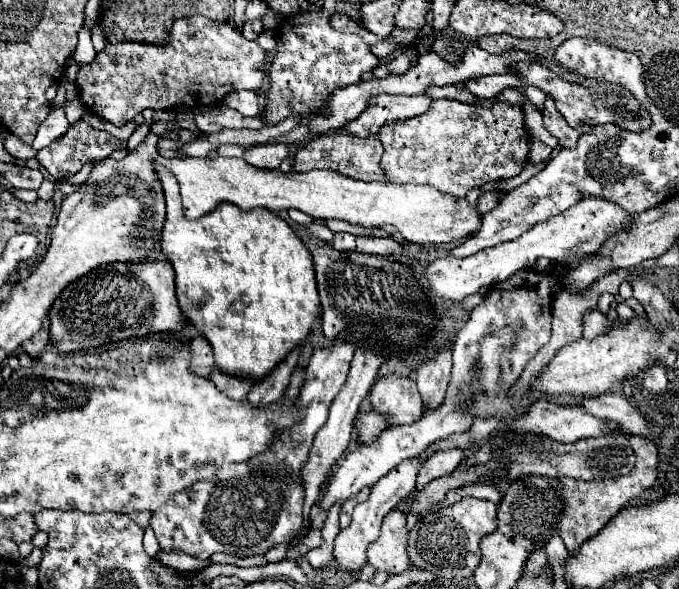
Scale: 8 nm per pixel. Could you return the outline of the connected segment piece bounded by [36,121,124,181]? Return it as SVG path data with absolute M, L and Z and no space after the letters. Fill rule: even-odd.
M76 121L76 123L70 125L70 129L66 131L64 137L56 139L52 145L44 147L42 151L38 151L38 157L36 157L36 159L40 161L40 165L42 165L56 181L64 181L64 179L72 177L74 173L78 173L84 163L106 159L112 151L122 149L122 147L124 147L124 141L122 141L122 139L116 139L116 137L110 135L110 133L92 129L92 127L86 125L84 121Z

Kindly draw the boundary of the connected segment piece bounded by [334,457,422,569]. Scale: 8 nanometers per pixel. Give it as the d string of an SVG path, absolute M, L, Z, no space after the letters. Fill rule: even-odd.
M414 457L414 459L404 459L400 465L396 465L388 475L384 475L382 479L376 481L376 485L372 487L370 497L364 503L358 503L354 513L352 513L352 523L340 531L340 535L334 541L334 557L338 561L338 565L342 569L360 569L366 563L366 547L372 543L372 539L376 539L380 535L380 525L382 519L402 501L406 499L412 489L414 489L414 481L416 475L422 467L422 457Z

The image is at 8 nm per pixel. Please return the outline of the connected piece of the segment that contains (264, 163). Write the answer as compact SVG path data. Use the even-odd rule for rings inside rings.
M268 143L250 147L244 153L244 161L258 169L278 169L282 159L288 157L288 147L282 143Z

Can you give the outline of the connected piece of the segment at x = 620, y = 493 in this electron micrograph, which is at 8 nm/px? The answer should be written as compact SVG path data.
M636 435L630 437L630 443L636 453L636 465L628 475L616 479L594 481L580 481L580 479L568 479L568 477L562 479L562 485L564 485L562 493L566 497L566 511L560 521L560 537L564 539L564 545L570 553L576 553L584 541L598 535L598 531L614 515L618 515L622 509L626 509L632 499L640 497L656 481L656 465L658 465L656 445L650 443L648 439L636 437Z

